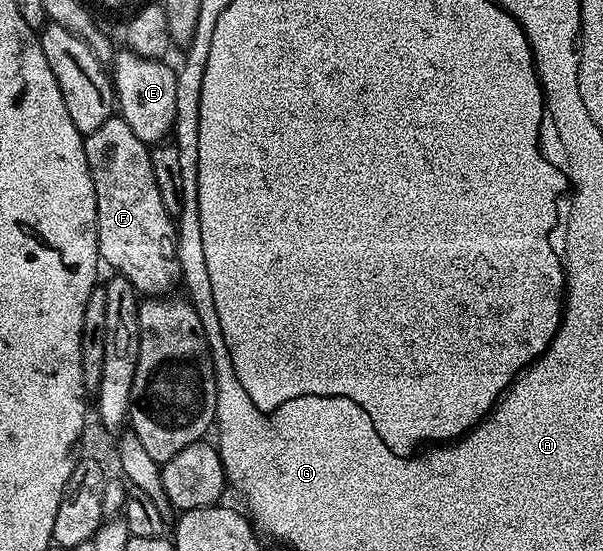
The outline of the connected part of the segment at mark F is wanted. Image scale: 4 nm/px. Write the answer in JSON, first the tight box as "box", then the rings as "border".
{"box":[83,114,180,298],"border":[[[116,114],[102,123],[97,130],[86,133],[83,141],[85,158],[93,178],[93,190],[97,198],[97,234],[99,235],[99,258],[118,275],[134,286],[136,293],[147,298],[163,298],[175,283],[180,283],[179,250],[177,247],[177,224],[161,202],[161,190],[157,190],[157,178],[153,178],[151,148],[129,130],[129,122]]]}

